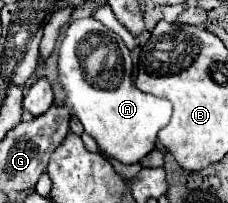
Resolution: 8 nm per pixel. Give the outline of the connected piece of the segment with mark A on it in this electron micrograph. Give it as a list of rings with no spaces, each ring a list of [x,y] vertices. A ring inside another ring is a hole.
[[[95,19],[73,21],[59,49],[57,69],[67,93],[65,103],[75,109],[75,117],[95,139],[105,159],[131,165],[155,149],[157,133],[169,123],[171,105],[135,87],[131,55],[119,35]]]

